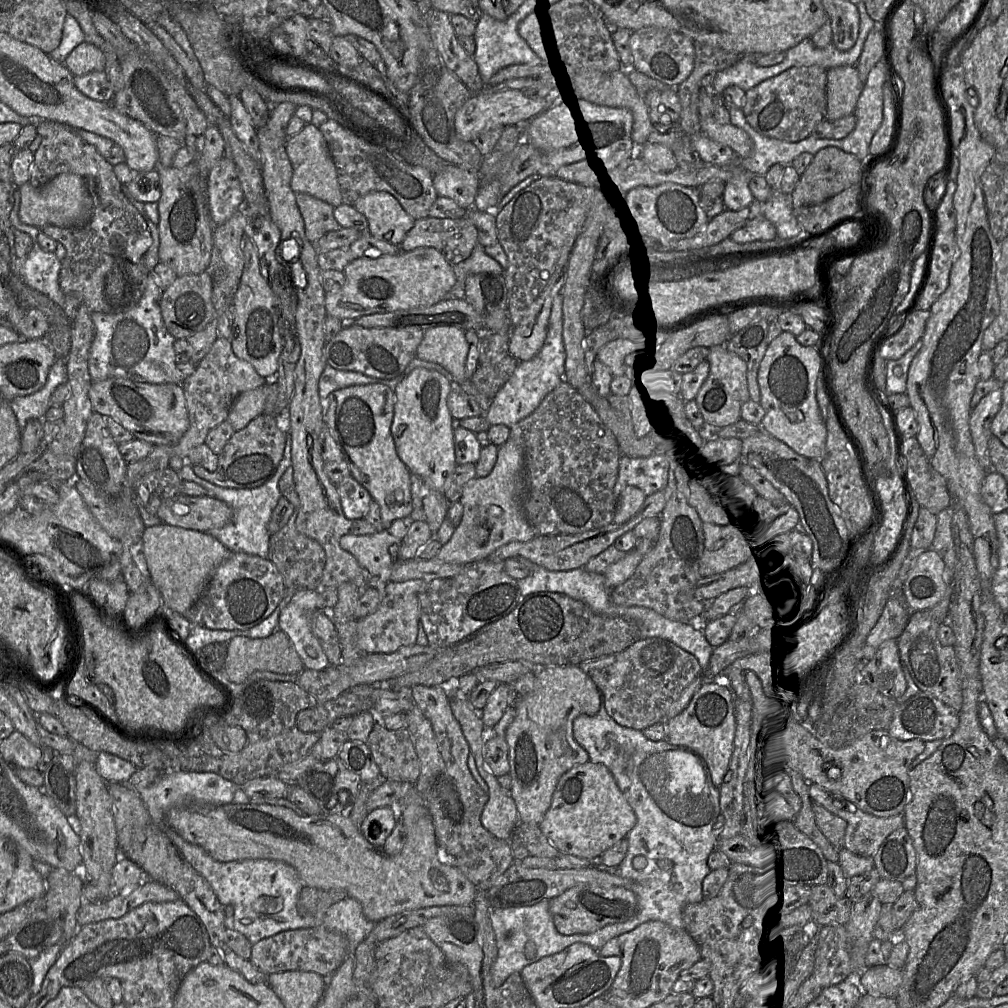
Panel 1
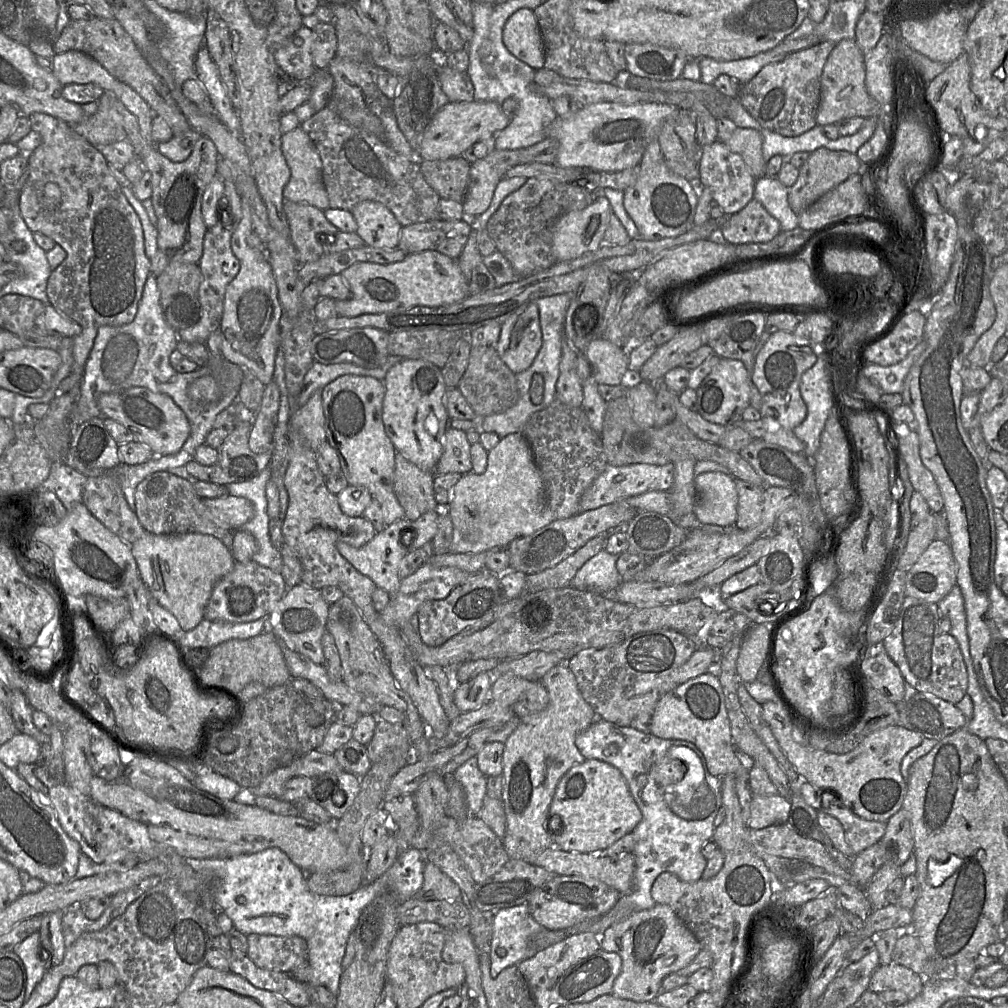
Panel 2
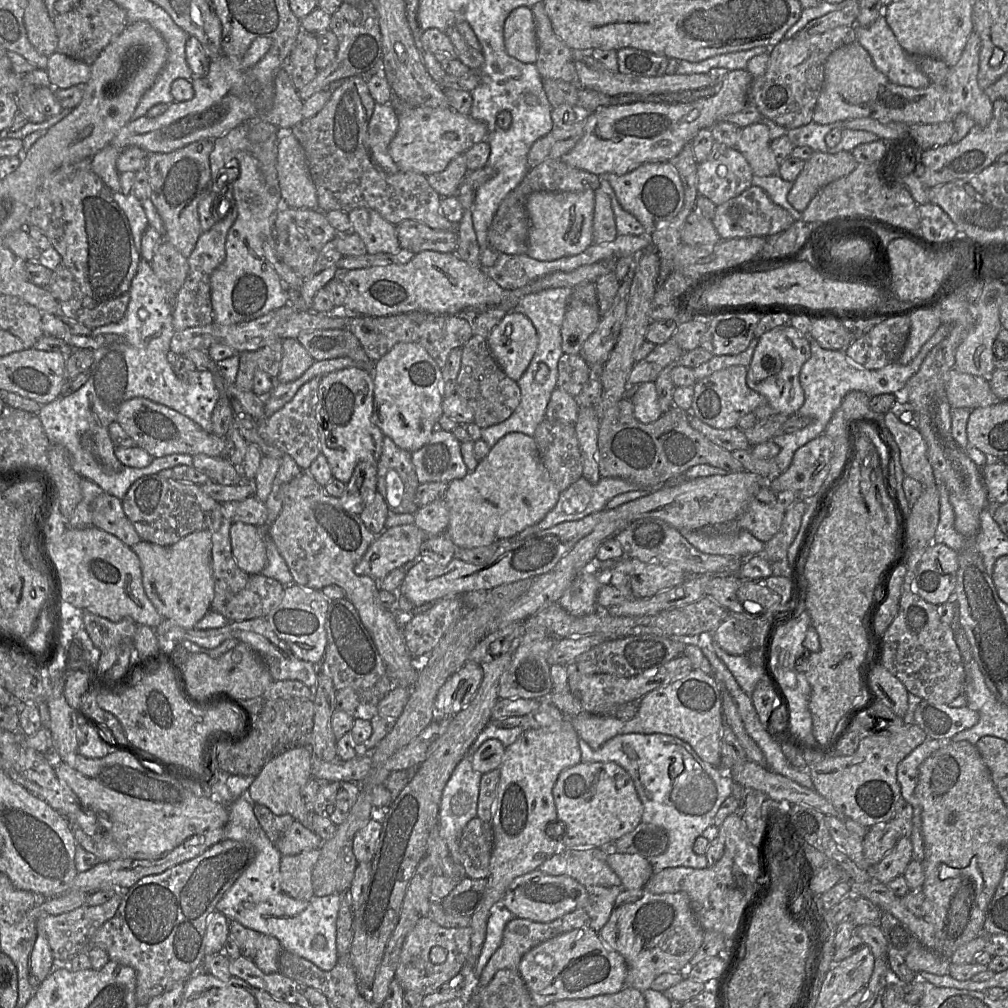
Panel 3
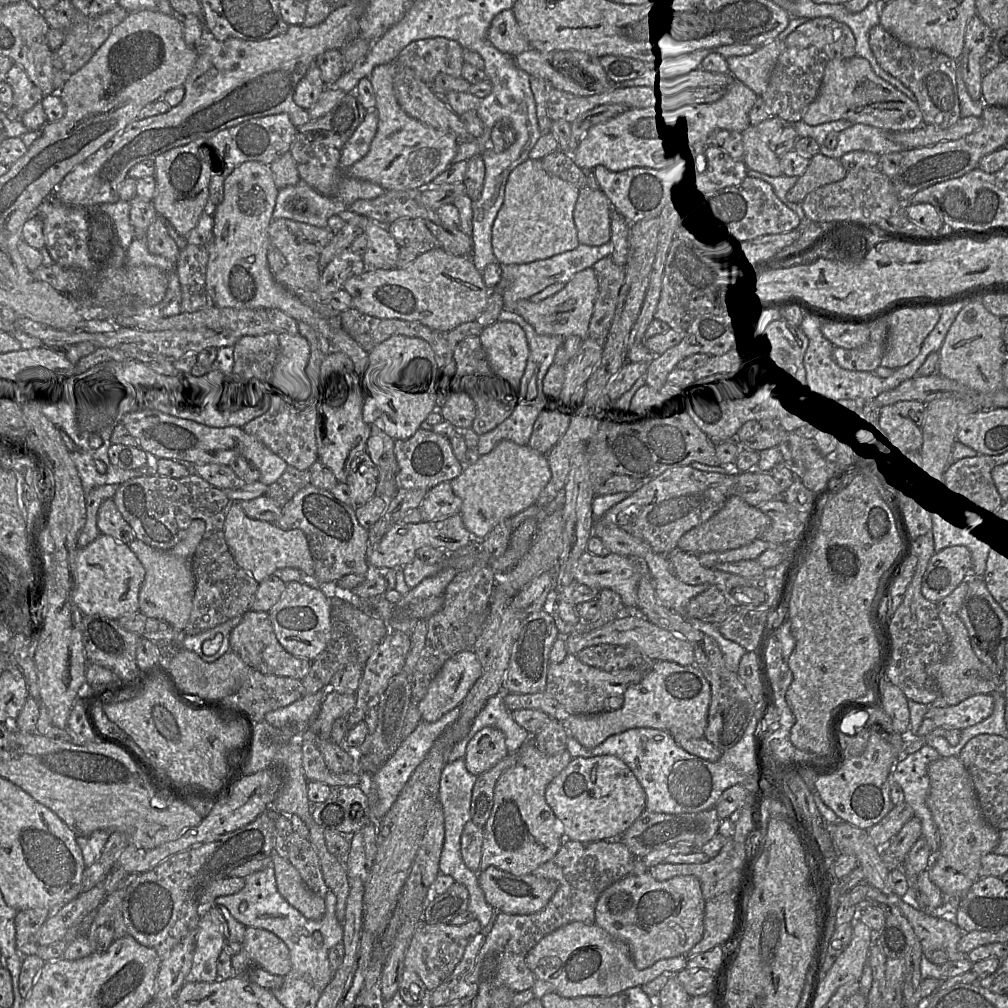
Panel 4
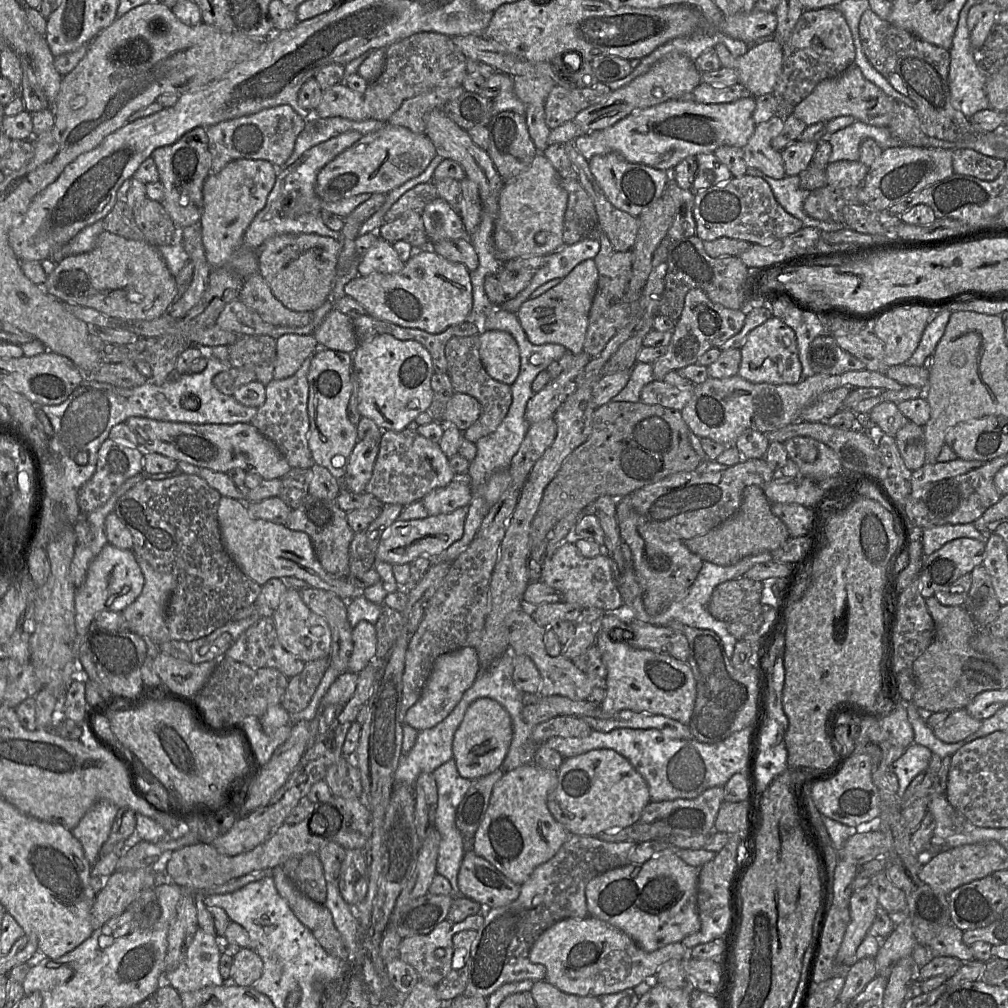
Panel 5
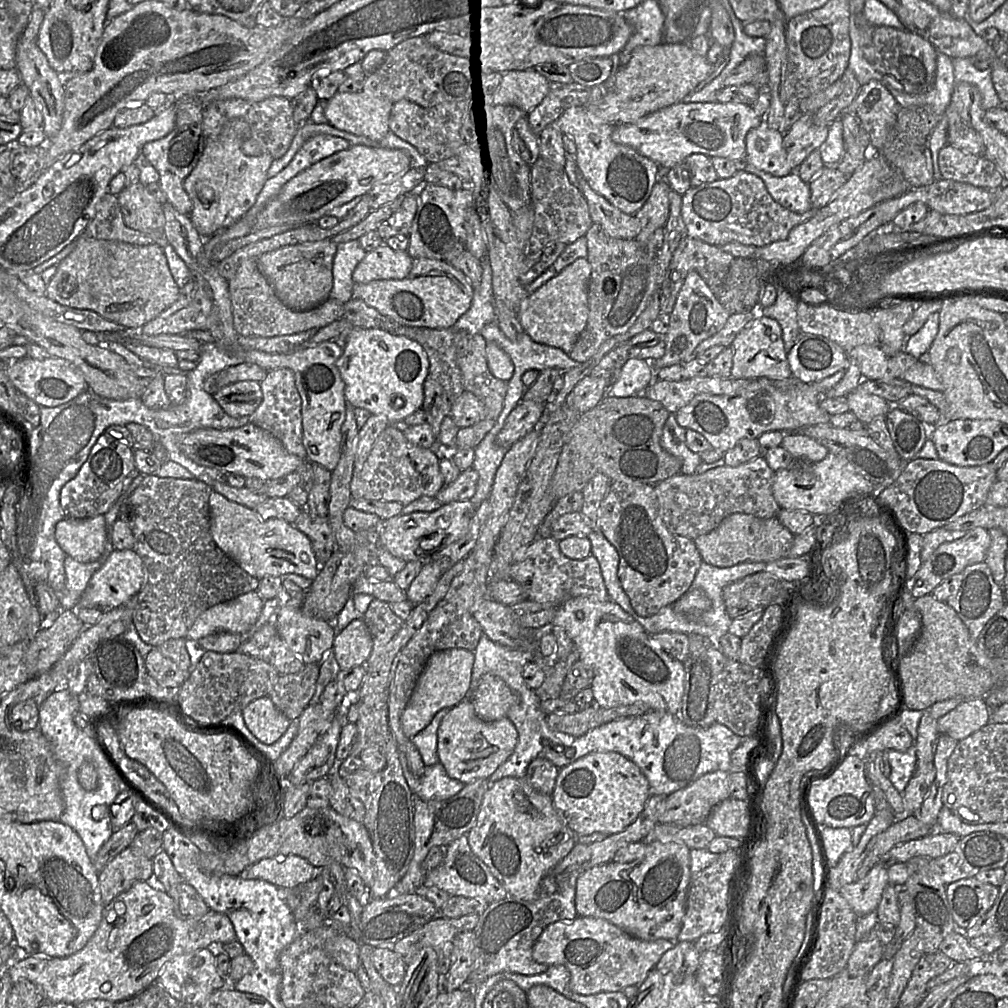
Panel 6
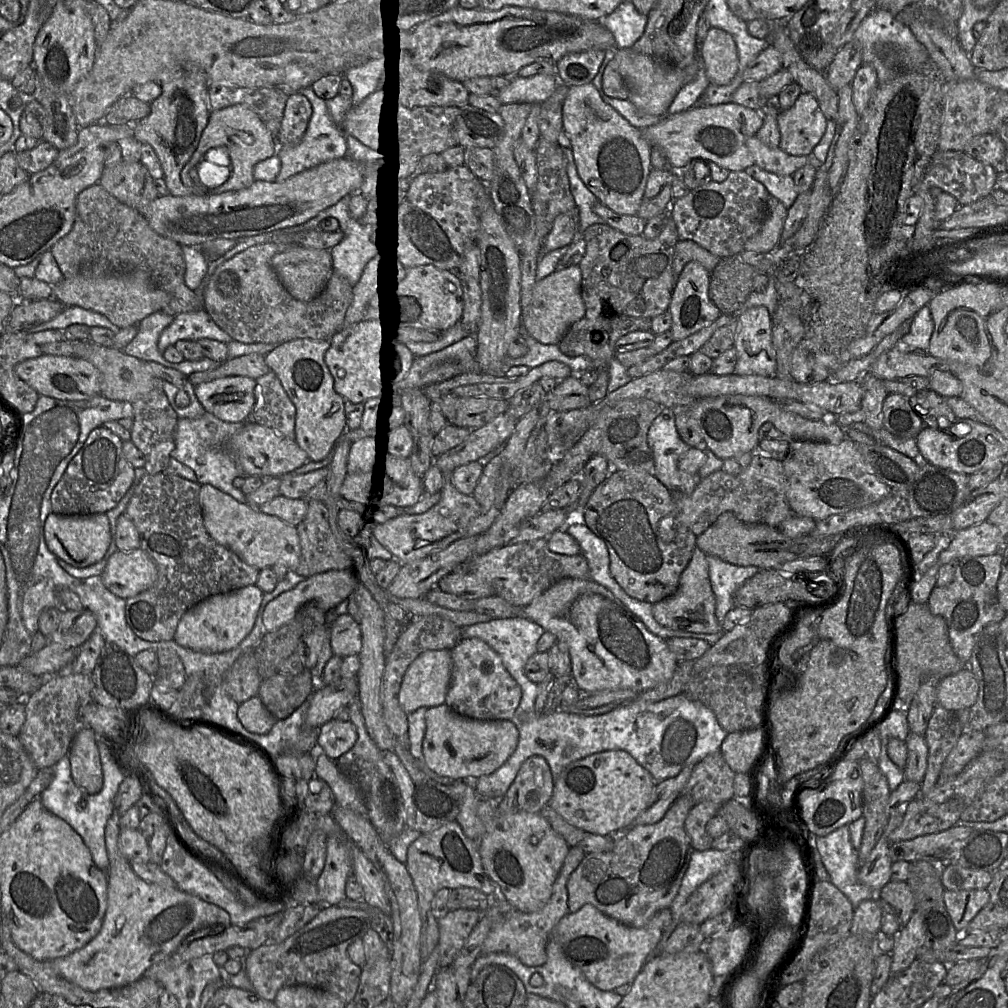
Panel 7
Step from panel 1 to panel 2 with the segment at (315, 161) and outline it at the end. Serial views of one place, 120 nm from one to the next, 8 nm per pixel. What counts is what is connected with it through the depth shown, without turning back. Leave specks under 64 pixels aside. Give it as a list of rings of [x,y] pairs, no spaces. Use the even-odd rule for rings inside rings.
[[[301,128],[284,133],[281,147],[290,168],[290,179],[283,190],[286,201],[305,203],[321,210],[329,208],[329,199],[323,182],[322,161],[309,135]]]

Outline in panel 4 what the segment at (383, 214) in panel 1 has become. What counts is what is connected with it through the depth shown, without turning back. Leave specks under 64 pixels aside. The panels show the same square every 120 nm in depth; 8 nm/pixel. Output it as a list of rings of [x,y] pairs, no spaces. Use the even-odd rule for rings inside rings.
[[[347,210],[341,213],[347,223],[363,229],[368,240],[368,249],[362,256],[366,270],[390,270],[396,268],[400,247],[389,233],[387,226]]]

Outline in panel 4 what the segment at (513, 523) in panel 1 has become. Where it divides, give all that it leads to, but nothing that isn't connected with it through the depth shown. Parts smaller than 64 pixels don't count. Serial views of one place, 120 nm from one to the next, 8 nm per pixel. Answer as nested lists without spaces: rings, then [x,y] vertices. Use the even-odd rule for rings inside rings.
[[[503,440],[494,449],[450,481],[453,492],[461,499],[460,515],[473,538],[481,540],[503,519],[512,518],[536,503],[551,478],[545,455],[528,445]]]

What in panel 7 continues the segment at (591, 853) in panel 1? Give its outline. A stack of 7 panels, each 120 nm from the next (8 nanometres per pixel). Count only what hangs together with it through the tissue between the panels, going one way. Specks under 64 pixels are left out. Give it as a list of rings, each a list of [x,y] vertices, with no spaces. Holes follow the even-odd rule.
[[[610,750],[592,754],[568,765],[554,783],[549,806],[570,825],[586,834],[617,836],[632,828],[633,821],[650,805],[656,782],[628,752]]]

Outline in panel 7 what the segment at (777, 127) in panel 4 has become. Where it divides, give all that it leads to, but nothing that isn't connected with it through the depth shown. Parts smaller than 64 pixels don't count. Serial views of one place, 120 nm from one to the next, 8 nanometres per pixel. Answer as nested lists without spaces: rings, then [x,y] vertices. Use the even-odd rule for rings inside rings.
[[[756,136],[746,140],[746,146],[759,168],[782,176],[791,176],[796,170],[810,164],[815,169],[821,163],[811,153],[807,156],[791,156],[778,148],[770,148],[759,141]]]

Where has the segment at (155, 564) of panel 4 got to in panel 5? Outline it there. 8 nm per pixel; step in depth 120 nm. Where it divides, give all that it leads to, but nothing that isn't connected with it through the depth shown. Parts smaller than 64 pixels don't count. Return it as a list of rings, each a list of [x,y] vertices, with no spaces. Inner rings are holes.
[[[140,556],[137,557],[144,575],[144,587],[137,599],[122,614],[128,623],[128,631],[141,637],[149,637],[155,644],[169,640],[166,626],[166,608],[175,586],[174,579],[161,573]]]

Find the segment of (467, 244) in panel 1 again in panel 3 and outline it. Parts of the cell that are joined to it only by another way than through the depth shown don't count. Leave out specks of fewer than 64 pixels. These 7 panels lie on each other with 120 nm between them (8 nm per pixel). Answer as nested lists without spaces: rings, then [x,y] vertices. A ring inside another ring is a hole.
[[[404,220],[396,225],[396,232],[401,249],[409,250],[414,254],[427,250],[440,253],[455,253],[458,244],[457,226],[454,230],[444,231],[432,229],[416,220]]]

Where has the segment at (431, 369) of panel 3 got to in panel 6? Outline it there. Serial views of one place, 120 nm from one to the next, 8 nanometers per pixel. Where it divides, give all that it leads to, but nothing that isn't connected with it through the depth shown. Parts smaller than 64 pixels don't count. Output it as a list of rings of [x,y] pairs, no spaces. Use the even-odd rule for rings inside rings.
[[[353,328],[336,367],[345,384],[347,403],[354,408],[367,410],[371,415],[385,416],[389,426],[403,424],[405,418],[422,407],[429,360],[416,341],[380,329]]]

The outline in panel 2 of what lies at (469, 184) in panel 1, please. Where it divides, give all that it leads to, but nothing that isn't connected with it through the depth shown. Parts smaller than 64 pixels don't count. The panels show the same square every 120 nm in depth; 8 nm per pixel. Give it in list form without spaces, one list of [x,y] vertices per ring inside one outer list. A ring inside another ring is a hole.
[[[461,155],[445,160],[420,162],[426,182],[440,198],[463,201],[469,183],[470,163]]]

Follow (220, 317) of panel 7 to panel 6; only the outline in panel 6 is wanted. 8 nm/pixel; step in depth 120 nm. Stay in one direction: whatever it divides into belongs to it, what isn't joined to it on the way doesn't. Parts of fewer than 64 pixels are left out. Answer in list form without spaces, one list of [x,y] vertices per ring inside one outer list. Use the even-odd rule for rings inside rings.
[[[248,259],[241,263],[235,276],[228,281],[233,325],[243,337],[275,337],[293,335],[310,329],[321,329],[343,316],[344,304],[328,298],[314,309],[297,312],[286,307],[276,296],[272,287],[257,268],[257,260]]]

